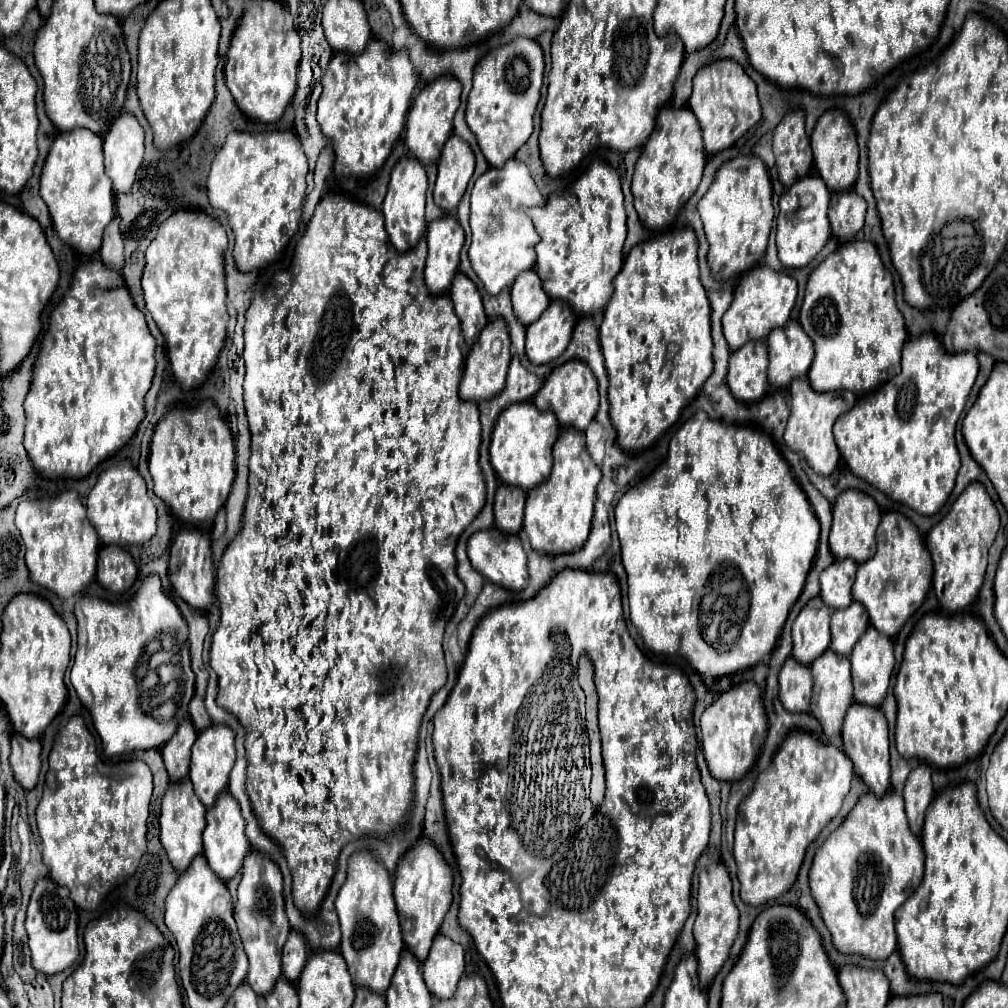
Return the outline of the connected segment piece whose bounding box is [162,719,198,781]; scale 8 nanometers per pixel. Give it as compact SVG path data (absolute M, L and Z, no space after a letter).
M186 719L182 721L182 725L178 725L178 733L174 733L174 737L162 747L164 765L172 781L184 779L188 775L190 747L196 741L196 735L198 735L196 727L192 725L190 719Z

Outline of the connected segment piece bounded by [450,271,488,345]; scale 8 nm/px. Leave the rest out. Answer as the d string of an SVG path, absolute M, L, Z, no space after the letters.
M458 271L452 281L452 287L450 287L450 297L454 301L456 315L462 323L462 335L464 335L466 343L472 345L476 341L478 333L488 323L480 293L478 293L476 285L462 271Z

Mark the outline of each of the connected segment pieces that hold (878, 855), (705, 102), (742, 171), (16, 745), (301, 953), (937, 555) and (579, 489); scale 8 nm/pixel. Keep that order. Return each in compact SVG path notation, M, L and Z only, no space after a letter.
M888 791L882 797L876 797L874 793L866 793L858 799L856 807L848 813L848 817L842 821L842 825L830 833L830 837L818 847L812 867L810 867L810 889L812 889L812 897L816 901L816 905L820 907L820 915L828 927L828 931L832 933L832 943L840 953L852 953L852 955L862 955L862 957L870 957L870 959L886 959L890 957L890 953L896 949L896 931L894 931L894 913L898 911L898 907L910 897L910 893L920 885L924 875L924 849L920 839L910 831L906 813L904 813L904 801L902 795L896 791Z
M720 59L712 65L706 65L694 77L694 89L692 89L688 107L692 109L692 113L700 123L704 149L708 155L714 155L734 145L752 125L758 123L762 115L754 81L732 59Z
M744 155L724 163L716 173L714 183L700 199L698 213L710 243L708 265L716 279L732 279L758 265L766 251L774 219L772 185L762 159Z
M22 735L12 737L12 755L10 755L10 767L14 771L16 781L24 789L32 789L38 781L40 773L40 741L28 739Z
M294 929L290 931L290 937L284 945L284 953L282 953L282 971L284 977L290 979L292 983L296 983L296 979L302 973L302 967L308 959L308 945L306 939L302 937L302 933L294 933Z
M974 481L954 501L950 513L930 529L926 537L926 549L930 551L934 563L932 583L936 597L946 613L956 613L976 599L988 565L988 549L994 543L998 527L1000 519L990 495L982 483Z
M564 429L552 449L552 473L550 477L530 489L524 513L524 531L532 543L532 549L548 555L572 553L580 549L590 533L592 509L596 501L596 485L600 483L600 469L592 463L586 451L584 433L576 429Z

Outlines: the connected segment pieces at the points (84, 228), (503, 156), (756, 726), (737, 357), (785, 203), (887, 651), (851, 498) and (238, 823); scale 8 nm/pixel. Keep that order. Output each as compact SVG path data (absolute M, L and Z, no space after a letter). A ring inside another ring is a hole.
M88 129L60 133L54 139L42 167L40 197L50 209L56 235L80 253L96 253L100 249L102 229L114 217L114 193L104 171L102 137Z
M514 37L510 43L492 49L486 57L478 61L474 67L474 87L468 97L468 109L466 109L466 121L470 125L470 131L476 135L476 141L490 163L490 167L500 169L508 159L514 157L514 153L528 141L532 135L532 117L540 101L540 89L544 79L544 53L536 39L528 37Z
M744 681L724 691L700 719L702 727L702 751L706 755L710 773L718 781L738 781L754 765L762 743L766 739L766 713L762 705L762 693L754 681Z
M750 341L730 355L726 383L738 401L754 403L766 395L768 349L764 341Z
M818 175L800 177L780 197L780 215L778 215L778 221L776 221L776 227L778 227L776 247L778 247L778 257L780 257L784 267L800 269L800 267L808 265L816 257L816 253L824 247L824 243L830 239L830 225L828 225L828 217L826 217L828 201L830 201L830 193L826 189L826 183ZM804 193L810 193L814 197L814 201L812 201L812 205L808 209L798 207L798 199Z
M872 625L862 635L862 641L854 645L854 653L850 653L850 665L852 665L852 685L854 685L854 699L862 705L880 707L882 699L886 697L890 675L894 671L894 647L892 639L878 633Z
M846 489L844 493L840 493L832 507L832 529L830 529L832 555L836 559L852 559L856 563L870 559L870 549L874 545L878 523L880 523L880 507L870 495L856 489Z
M228 791L218 795L218 801L208 809L206 813L206 829L204 829L204 857L208 859L210 869L222 879L228 881L240 871L242 859L248 853L250 843L244 835L244 817L242 811L238 809L238 801L230 797Z

